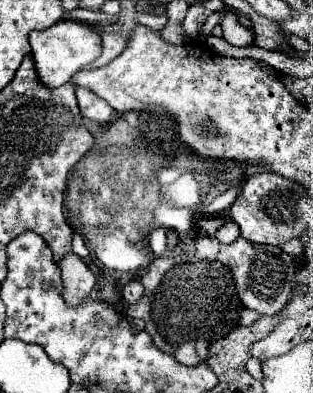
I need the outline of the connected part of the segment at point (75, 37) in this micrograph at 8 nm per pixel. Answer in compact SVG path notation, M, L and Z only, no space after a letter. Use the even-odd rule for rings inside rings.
M60 21L52 25L50 29L44 31L32 31L30 33L30 45L32 45L32 55L36 61L36 71L38 77L44 85L48 87L60 87L70 77L96 61L102 53L102 35L96 27L82 23L82 21Z

